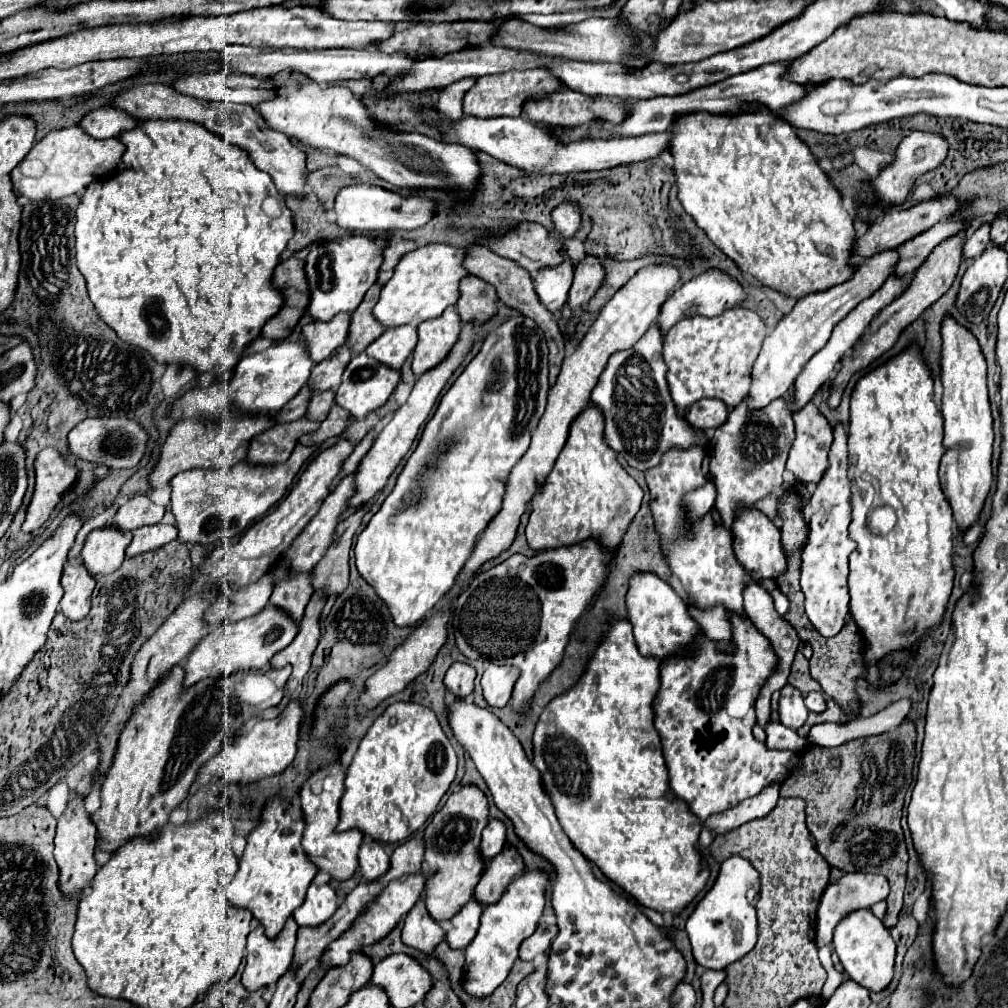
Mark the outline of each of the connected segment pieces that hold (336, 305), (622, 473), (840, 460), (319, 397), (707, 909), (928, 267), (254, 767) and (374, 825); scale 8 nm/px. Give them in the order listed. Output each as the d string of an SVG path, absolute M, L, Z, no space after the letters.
M353 235L325 245L313 245L305 259L305 275L311 291L307 313L315 321L329 321L341 311L353 313L367 289L375 283L381 261L381 249L375 245L373 237L367 235Z
M589 403L579 417L569 427L569 437L551 469L547 479L539 483L535 497L531 499L531 517L527 523L527 541L533 549L555 549L573 543L581 543L587 537L599 537L607 547L619 547L623 533L627 531L631 519L639 511L643 499L643 489L635 479L621 467L615 451L605 443L605 419L603 413Z
M843 423L833 427L835 441L829 451L829 467L823 473L823 479L815 487L809 505L813 509L809 521L809 539L803 549L801 563L801 589L805 593L805 613L813 627L823 637L837 635L849 615L849 553L855 549L855 543L849 539L849 479L847 479L847 431Z
M323 391L323 393L315 393L307 405L307 419L311 421L323 421L329 407L333 405L333 397L335 397L335 391Z
M739 855L721 863L715 885L697 903L687 919L687 935L691 939L693 957L707 969L725 969L729 963L747 955L757 941L755 903L759 897L759 873Z
M965 233L963 235L955 235L955 239L947 239L945 243L941 243L939 247L935 247L935 251L931 251L929 259L913 273L913 279L909 283L909 287L893 301L889 303L869 325L869 331L863 333L863 337L857 341L857 345L843 357L841 361L841 369L837 375L833 375L833 381L831 381L831 397L829 397L829 405L831 407L837 407L839 401L841 401L841 393L845 389L845 385L849 383L851 375L863 367L867 367L873 359L877 359L881 353L885 353L887 349L893 347L893 343L897 341L899 333L903 327L907 327L909 323L913 323L925 307L933 305L953 283L957 271L959 271L959 265L963 261L963 241L965 241Z
M291 701L281 711L281 715L273 719L259 719L233 745L227 745L217 755L213 755L213 759L207 761L199 769L199 775L231 779L231 783L239 785L239 783L251 783L251 781L259 781L259 779L281 773L295 757L297 739L299 739L299 723L301 723L301 705L297 701Z
M397 701L389 705L381 717L375 719L375 723L369 727L367 735L359 743L353 763L347 769L345 793L339 805L341 819L337 829L345 831L355 827L381 843L405 841L435 811L441 797L447 793L451 781L455 779L455 771L457 771L457 755L447 735L443 733L437 715L429 707L423 707L419 703Z

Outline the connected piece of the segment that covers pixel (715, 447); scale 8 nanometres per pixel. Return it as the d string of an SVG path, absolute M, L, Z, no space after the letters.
M747 399L741 401L729 419L715 429L709 453L711 453L711 481L717 487L719 513L725 527L731 529L735 507L753 507L759 499L775 493L783 485L783 471L789 449L795 441L795 425L791 419L791 409L787 409L787 399L775 399L771 405L759 411L747 411Z

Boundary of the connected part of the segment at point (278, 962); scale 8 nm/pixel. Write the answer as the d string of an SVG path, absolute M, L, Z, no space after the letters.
M289 917L283 931L275 939L269 939L263 925L255 925L247 937L247 967L241 979L245 989L255 991L259 987L277 983L277 979L291 965L297 929L299 925L293 921L293 917Z

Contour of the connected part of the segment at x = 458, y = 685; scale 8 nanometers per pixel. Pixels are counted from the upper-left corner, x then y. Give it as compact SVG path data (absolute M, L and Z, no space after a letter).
M453 663L445 675L445 685L447 689L455 695L465 699L473 691L473 679L475 679L475 669L469 663Z

